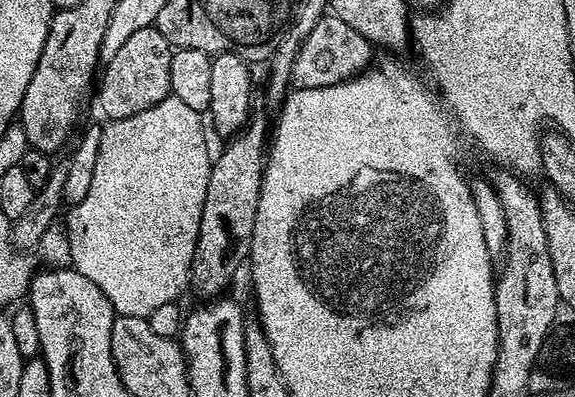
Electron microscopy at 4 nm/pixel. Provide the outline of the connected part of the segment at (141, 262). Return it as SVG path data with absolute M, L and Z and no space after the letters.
M173 97L160 101L152 105L152 109L144 109L144 113L136 113L136 117L124 117L123 119L109 120L102 127L100 137L100 157L96 157L96 169L92 172L92 185L88 188L88 197L84 201L73 204L69 208L70 216L67 217L64 227L68 233L68 245L72 245L72 257L70 258L73 270L79 271L108 301L113 305L118 315L135 315L145 319L160 305L168 305L175 302L185 287L192 279L192 268L194 265L194 241L196 238L196 228L200 225L200 217L204 209L205 183L210 176L212 166L212 151L206 148L206 135L202 132L203 116L197 111L188 109L184 101Z

